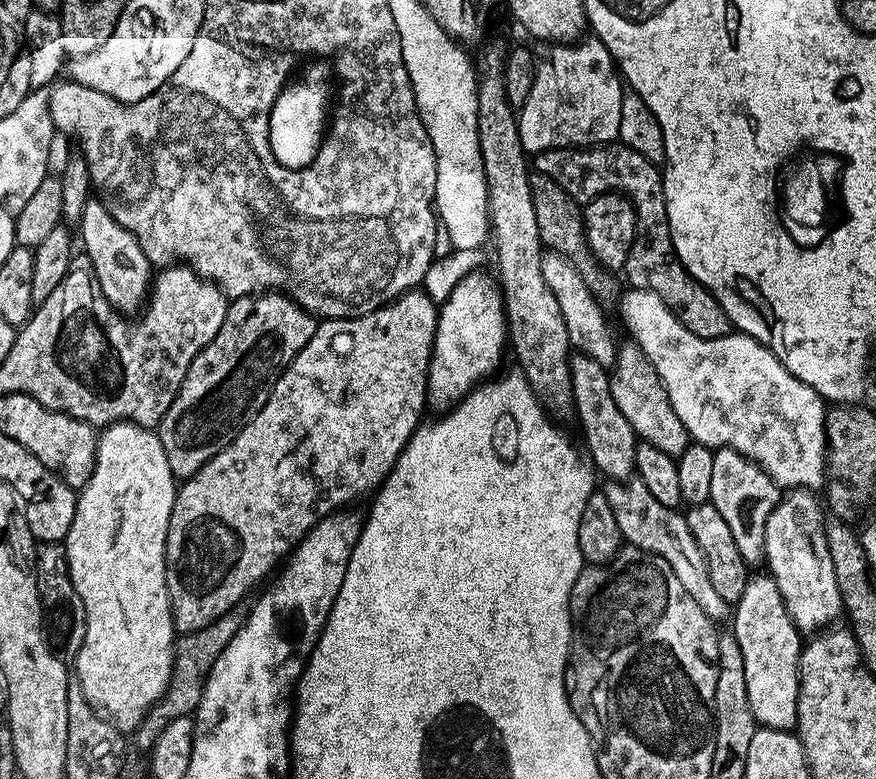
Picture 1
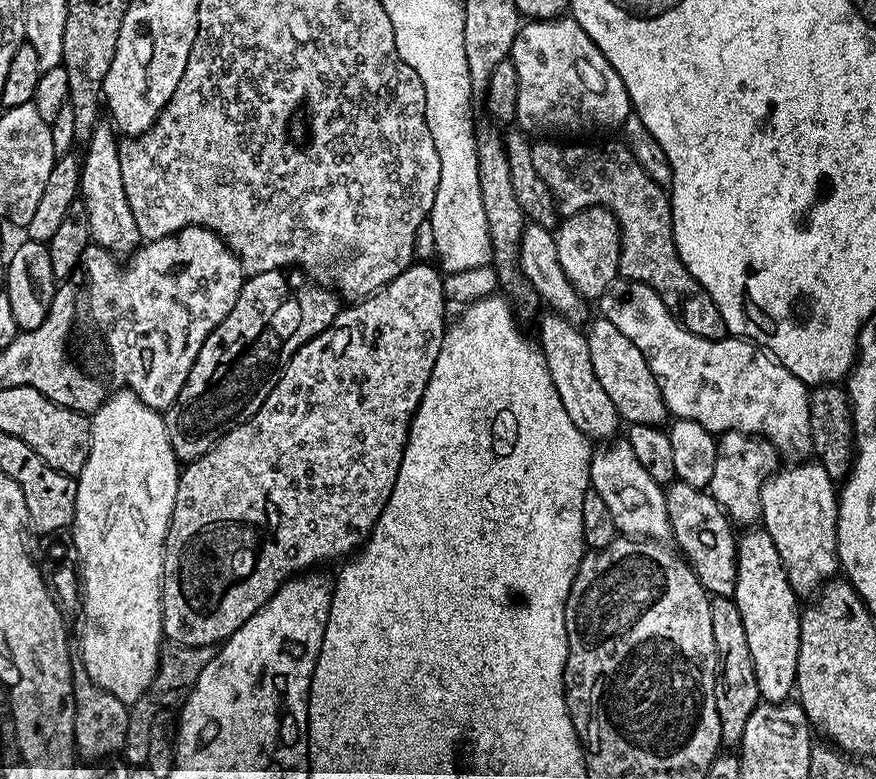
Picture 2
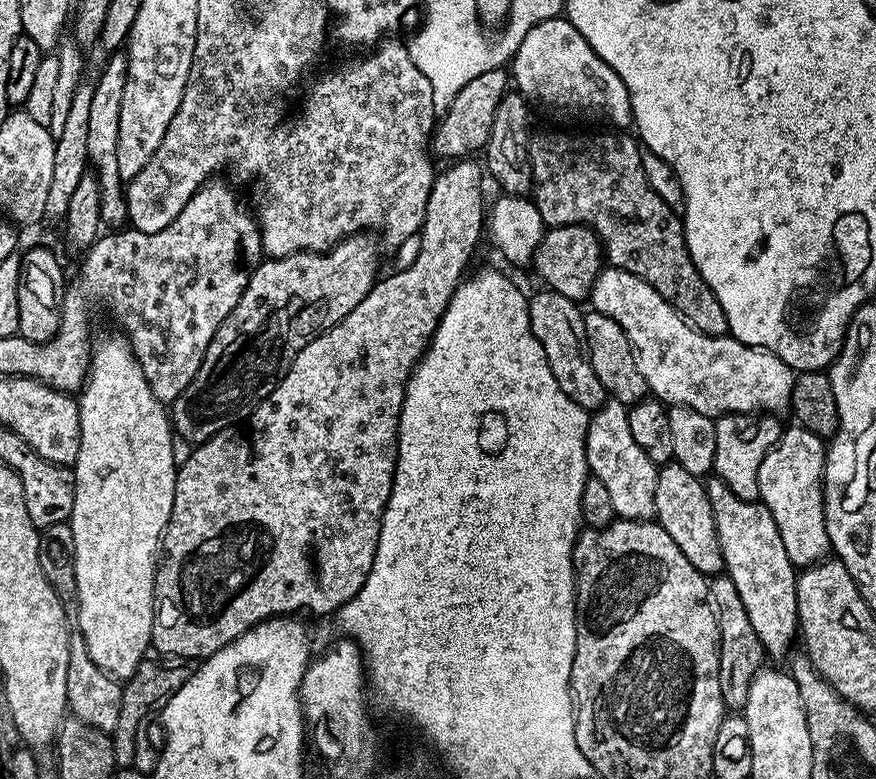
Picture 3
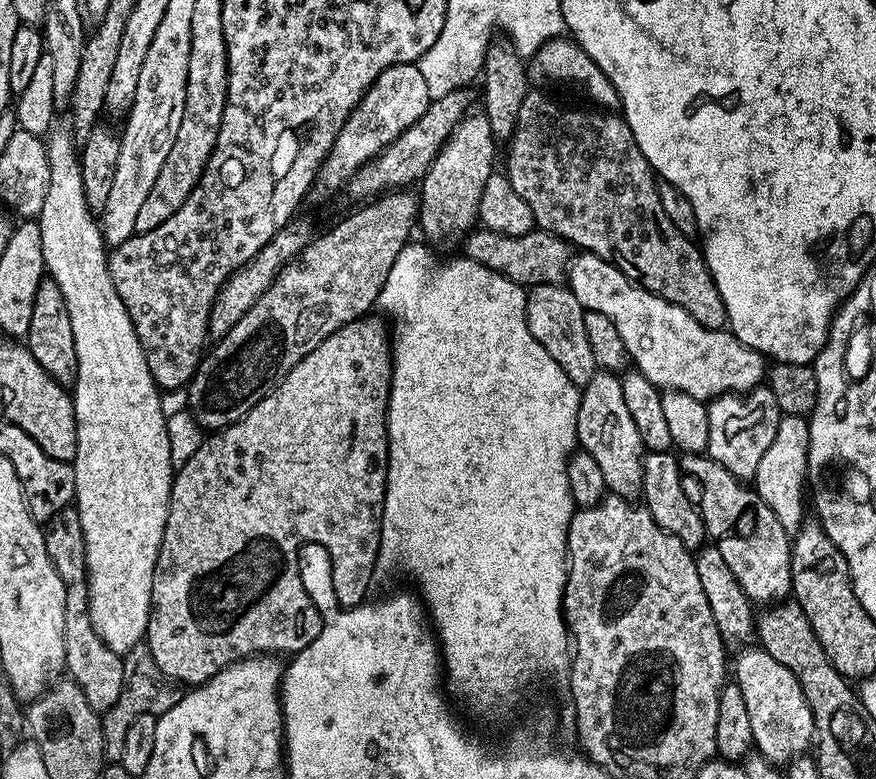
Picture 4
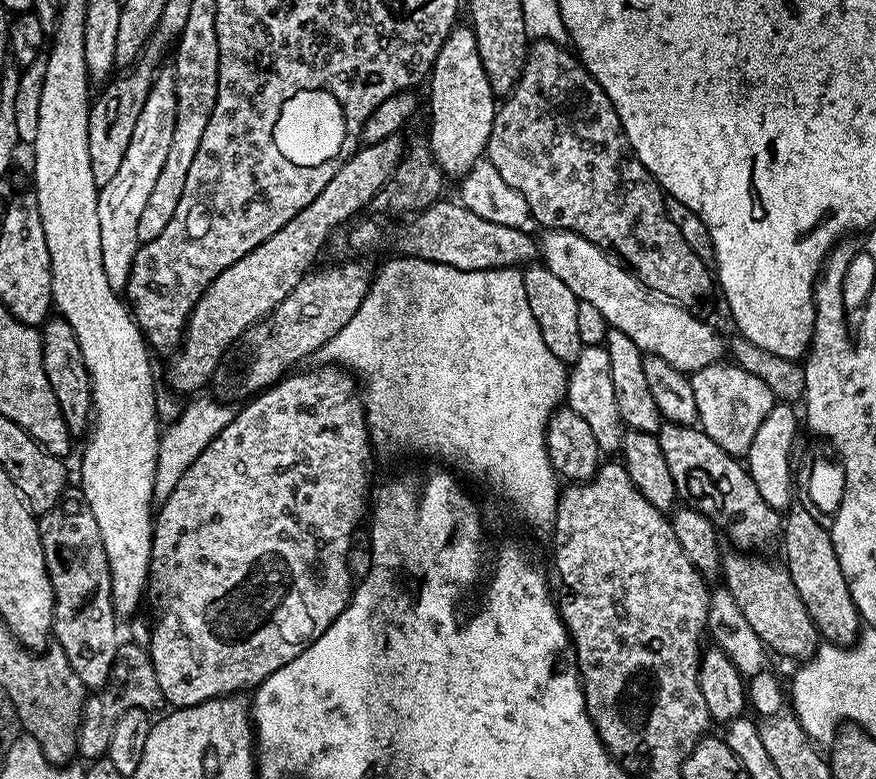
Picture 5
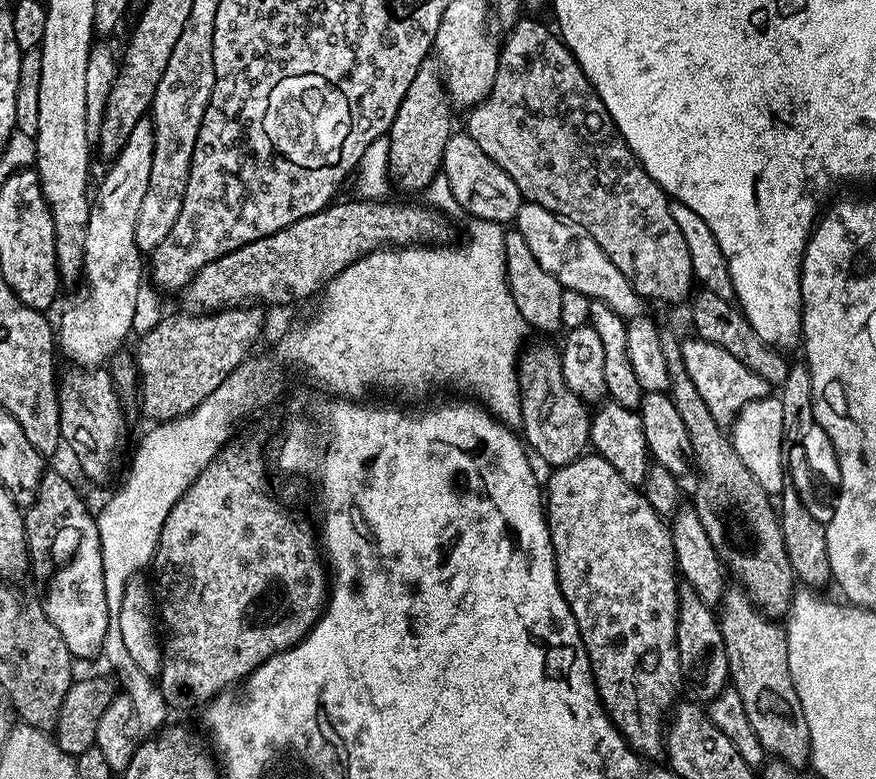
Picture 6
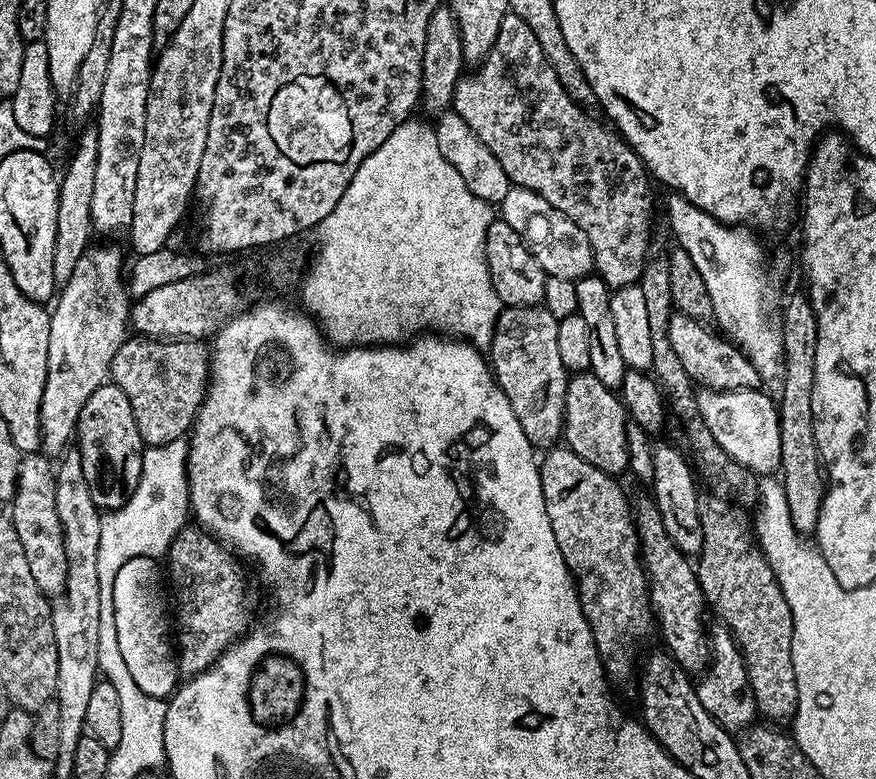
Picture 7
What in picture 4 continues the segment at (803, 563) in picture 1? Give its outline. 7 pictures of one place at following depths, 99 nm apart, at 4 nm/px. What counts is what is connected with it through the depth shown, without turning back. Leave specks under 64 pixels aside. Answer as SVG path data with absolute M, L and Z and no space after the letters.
M781 415L778 434L774 434L774 442L770 442L770 450L762 458L758 466L758 474L754 487L762 502L774 510L774 518L782 522L782 526L789 534L800 531L801 524L806 519L804 513L804 479L810 473L808 462L808 443L810 430L808 420L802 416Z

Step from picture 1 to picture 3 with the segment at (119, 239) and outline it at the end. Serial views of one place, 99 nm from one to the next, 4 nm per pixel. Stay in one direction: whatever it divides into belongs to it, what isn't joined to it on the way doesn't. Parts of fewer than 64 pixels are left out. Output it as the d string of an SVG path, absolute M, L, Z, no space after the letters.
M118 51L109 56L103 65L104 73L94 80L92 89L94 99L90 102L90 119L87 123L86 150L88 151L88 162L94 173L98 186L100 187L100 206L102 210L102 221L108 226L120 226L128 220L128 198L126 195L125 181L120 178L118 170L118 118L122 118L122 94L126 90L126 78L128 77L128 58L123 51Z

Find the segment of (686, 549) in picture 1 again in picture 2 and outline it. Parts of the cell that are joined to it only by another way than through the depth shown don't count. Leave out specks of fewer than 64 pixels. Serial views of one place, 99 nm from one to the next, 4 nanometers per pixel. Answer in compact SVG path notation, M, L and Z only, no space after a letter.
M620 438L615 442L605 443L601 448L604 449L601 452L599 449L592 457L590 488L606 501L617 533L628 538L667 541L672 534L672 519L666 506L665 489L658 482L654 482L650 474L646 474L642 462L634 458L634 450L627 439Z

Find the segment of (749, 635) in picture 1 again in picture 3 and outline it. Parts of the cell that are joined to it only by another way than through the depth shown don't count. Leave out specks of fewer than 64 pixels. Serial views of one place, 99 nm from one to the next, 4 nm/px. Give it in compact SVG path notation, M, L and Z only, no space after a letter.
M718 478L705 483L704 489L714 510L714 526L722 546L726 575L738 586L738 595L746 606L746 615L758 634L765 653L776 660L793 651L792 639L798 636L798 598L796 597L797 569L786 558L782 534L774 522L774 514L760 500L743 500Z

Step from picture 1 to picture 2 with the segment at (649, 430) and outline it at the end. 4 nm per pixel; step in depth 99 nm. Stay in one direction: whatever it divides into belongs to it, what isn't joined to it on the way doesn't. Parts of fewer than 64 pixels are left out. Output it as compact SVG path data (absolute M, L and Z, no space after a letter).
M603 318L591 321L592 326L586 330L588 345L590 346L590 360L594 362L594 372L598 374L598 382L602 382L602 390L610 397L610 402L618 410L621 421L628 424L663 425L669 419L670 413L664 395L660 389L660 382L650 370L648 359L614 326L614 322Z

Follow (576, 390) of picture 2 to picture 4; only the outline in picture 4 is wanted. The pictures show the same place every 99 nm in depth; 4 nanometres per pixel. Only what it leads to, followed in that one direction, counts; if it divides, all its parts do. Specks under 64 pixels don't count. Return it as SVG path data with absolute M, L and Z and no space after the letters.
M537 284L527 293L526 318L530 334L566 370L566 378L578 386L586 385L598 371L594 362L594 350L590 350L590 338L586 338L585 308L574 298L572 289L564 284Z

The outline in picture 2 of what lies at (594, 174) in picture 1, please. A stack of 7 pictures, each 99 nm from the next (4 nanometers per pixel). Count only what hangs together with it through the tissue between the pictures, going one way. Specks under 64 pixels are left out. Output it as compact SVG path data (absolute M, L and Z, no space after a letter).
M608 138L605 144L584 144L588 142L560 142L564 144L533 143L532 157L534 170L542 174L542 182L550 186L550 192L556 199L556 207L561 217L574 214L583 208L609 208L620 223L620 276L625 281L650 286L662 298L662 302L670 310L670 314L679 320L681 326L695 336L707 340L723 340L729 335L726 322L710 294L690 274L690 270L682 262L674 242L674 226L672 225L672 202L669 193L661 184L654 182L646 170L634 158L627 144L616 138Z

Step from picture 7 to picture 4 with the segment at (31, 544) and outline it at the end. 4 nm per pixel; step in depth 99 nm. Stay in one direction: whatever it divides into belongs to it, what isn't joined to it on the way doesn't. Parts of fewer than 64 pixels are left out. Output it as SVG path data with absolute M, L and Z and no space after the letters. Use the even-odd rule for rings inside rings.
M69 506L63 512L53 516L46 524L48 547L53 557L65 556L62 575L66 586L66 662L67 675L86 694L86 702L95 712L106 713L118 702L124 685L124 662L119 653L110 650L94 630L88 613L88 582L86 568L78 562L82 548L78 543L84 535L80 529L80 516L75 507ZM76 560L77 564L76 564ZM76 564L76 565L75 565Z

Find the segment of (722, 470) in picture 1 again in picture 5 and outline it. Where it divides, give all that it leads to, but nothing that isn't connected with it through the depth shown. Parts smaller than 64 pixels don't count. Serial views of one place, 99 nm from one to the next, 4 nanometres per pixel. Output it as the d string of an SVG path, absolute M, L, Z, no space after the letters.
M717 362L691 373L694 402L698 402L698 424L707 436L722 446L722 450L744 458L754 442L754 434L758 434L758 426L766 422L766 414L770 414L778 401L762 378L754 378L754 374L735 362L724 363Z

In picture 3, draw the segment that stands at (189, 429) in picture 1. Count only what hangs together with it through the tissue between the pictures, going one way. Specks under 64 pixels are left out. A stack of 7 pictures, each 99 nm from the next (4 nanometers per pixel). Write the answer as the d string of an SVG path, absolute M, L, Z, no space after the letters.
M358 232L354 236L347 236L340 243L335 244L333 248L326 252L295 252L289 256L278 256L275 258L265 259L257 264L256 269L252 272L250 282L245 286L243 294L238 298L238 306L234 306L234 310L230 310L230 314L218 326L216 337L210 342L210 346L206 350L206 354L202 358L202 366L198 370L198 374L194 374L194 378L190 382L190 386L186 386L186 390L182 390L182 394L178 399L172 401L170 405L170 423L174 429L175 435L180 436L188 443L188 446L204 444L214 434L218 434L222 430L232 427L234 424L241 423L245 418L254 411L259 404L265 400L276 388L276 384L288 372L289 366L294 362L297 354L311 342L315 336L320 336L328 328L333 328L338 321L346 318L346 314L350 314L350 310L354 310L354 306L358 306L358 302L362 302L362 298L366 298L366 294L370 294L372 285L378 279L376 271L380 268L380 248L376 245L377 237L368 232Z

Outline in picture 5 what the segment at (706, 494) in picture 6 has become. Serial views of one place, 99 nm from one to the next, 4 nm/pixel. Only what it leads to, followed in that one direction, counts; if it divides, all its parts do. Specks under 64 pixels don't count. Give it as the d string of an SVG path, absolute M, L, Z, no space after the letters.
M744 550L731 551L725 551L722 556L723 583L730 590L730 594L734 594L734 602L738 602L738 610L742 610L746 622L750 622L754 634L758 634L765 649L772 651L773 648L778 655L789 656L790 659L796 660L795 662L803 662L809 656L814 656L822 637L816 631L816 623L810 618L810 614L806 610L806 602L802 602L802 598L798 594L798 586L794 586L787 567L783 563L775 564L772 560L759 560L756 557L759 555L749 554Z

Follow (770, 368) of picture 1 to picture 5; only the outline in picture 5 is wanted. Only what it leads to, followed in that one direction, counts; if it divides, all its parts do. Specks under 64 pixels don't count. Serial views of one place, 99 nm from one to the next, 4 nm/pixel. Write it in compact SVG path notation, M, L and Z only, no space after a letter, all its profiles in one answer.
M553 228L543 235L538 240L543 267L558 274L558 278L570 286L577 300L585 300L590 302L590 306L595 306L609 326L622 330L622 334L631 338L641 352L662 358L662 362L670 362L670 366L685 374L715 364L723 357L720 356L723 352L725 355L725 341L723 344L719 334L696 317L699 315L658 292L650 291L627 268L621 268L601 248L594 246L594 242L564 228Z

